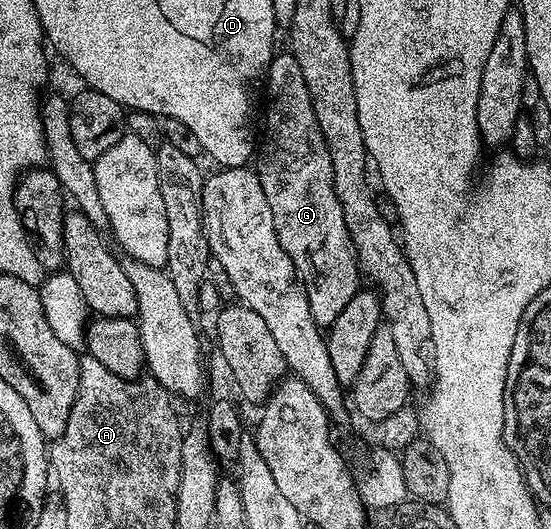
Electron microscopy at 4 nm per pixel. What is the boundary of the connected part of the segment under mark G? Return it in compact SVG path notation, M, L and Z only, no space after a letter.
M275 53L270 65L266 67L265 82L266 98L270 103L266 106L266 139L263 142L261 139L260 149L256 154L256 162L259 162L256 173L264 196L268 196L268 206L272 208L277 238L297 268L299 281L308 296L313 319L319 326L328 328L360 289L362 277L357 254L354 245L351 244L351 237L348 236L347 225L344 224L343 208L336 200L332 160L328 156L320 124L316 124L316 112L312 108L308 84L304 84L304 72L300 72L300 64L294 59L293 54Z

